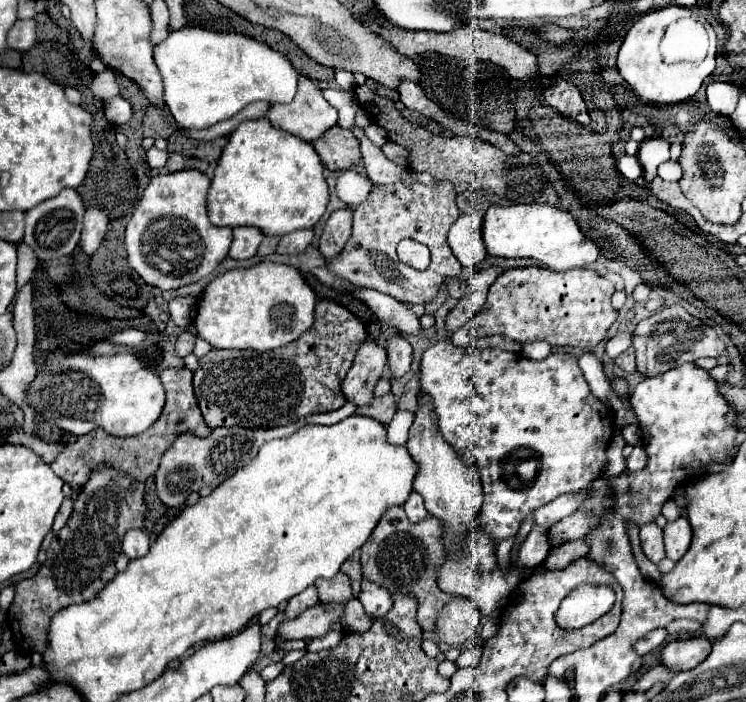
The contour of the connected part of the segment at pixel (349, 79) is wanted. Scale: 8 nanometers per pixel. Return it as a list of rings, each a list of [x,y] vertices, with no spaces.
[[[335,69],[335,81],[343,91],[353,91],[353,87],[355,87],[353,75],[349,71],[345,71],[345,69]]]

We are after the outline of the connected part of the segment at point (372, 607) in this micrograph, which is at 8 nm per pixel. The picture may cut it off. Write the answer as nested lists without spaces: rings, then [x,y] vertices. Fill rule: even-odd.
[[[365,581],[361,583],[361,593],[359,593],[359,601],[363,603],[365,607],[365,613],[371,615],[373,619],[381,619],[389,613],[391,605],[393,605],[393,599],[389,595],[389,591],[385,591],[383,587],[371,583],[371,581]]]

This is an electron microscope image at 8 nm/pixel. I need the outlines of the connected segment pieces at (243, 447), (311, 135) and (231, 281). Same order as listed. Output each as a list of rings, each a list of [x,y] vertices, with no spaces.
[[[347,401],[341,409],[337,411],[329,411],[329,413],[319,413],[319,415],[309,415],[305,419],[301,419],[299,423],[291,423],[285,427],[275,427],[275,429],[233,429],[233,427],[219,427],[219,429],[211,429],[211,435],[207,437],[197,437],[197,435],[177,435],[177,439],[171,443],[171,447],[165,451],[165,455],[161,457],[161,465],[155,473],[155,487],[157,487],[157,495],[159,499],[167,505],[167,507],[179,507],[183,505],[183,501],[199,491],[203,485],[221,485],[225,479],[233,477],[235,471],[243,465],[247,465],[249,461],[255,459],[257,451],[261,445],[265,445],[271,439],[281,439],[281,437],[289,437],[291,433],[295,433],[297,429],[301,429],[307,423],[323,423],[323,425],[331,425],[337,421],[343,421],[345,417],[353,415],[357,411],[357,405]]]
[[[307,77],[299,79],[299,89],[289,105],[271,105],[267,119],[307,143],[321,139],[325,131],[337,125],[337,109],[329,105],[317,83]]]
[[[261,261],[253,267],[229,269],[209,281],[195,315],[197,335],[215,349],[267,351],[289,345],[313,325],[317,297],[295,267]]]

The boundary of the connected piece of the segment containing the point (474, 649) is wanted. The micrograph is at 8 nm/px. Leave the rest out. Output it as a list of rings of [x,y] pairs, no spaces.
[[[471,645],[467,649],[463,649],[461,657],[455,661],[459,667],[473,667],[479,663],[482,656],[482,648],[480,646]]]

